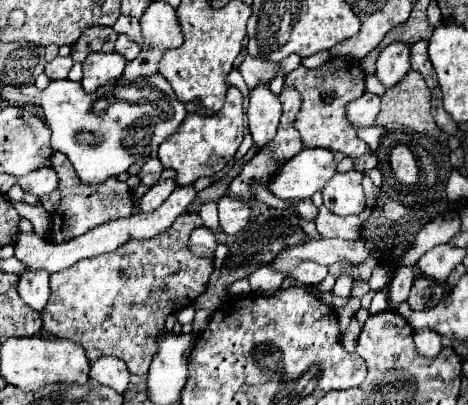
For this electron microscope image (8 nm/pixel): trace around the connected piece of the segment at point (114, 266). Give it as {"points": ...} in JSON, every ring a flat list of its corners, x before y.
{"points":[[182,214,168,230,154,238,130,240,116,248,116,252,84,258,76,266,52,274,50,300,40,312,42,328,48,334,80,344,90,360,108,354,124,360,130,374,148,374,150,360,156,352,154,340,158,332,164,328,166,316,184,306,190,306,196,300,196,296,200,296,206,290,210,272,214,268,212,258,198,258,188,250,188,236,198,226,202,226,198,214]]}

